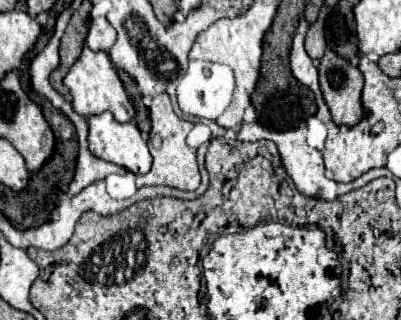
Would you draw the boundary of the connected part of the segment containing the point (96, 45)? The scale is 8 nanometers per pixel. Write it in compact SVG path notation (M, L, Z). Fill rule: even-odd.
M97 17L89 21L89 29L87 29L87 47L93 51L109 51L111 45L115 43L115 29L111 27L111 23L105 17Z

